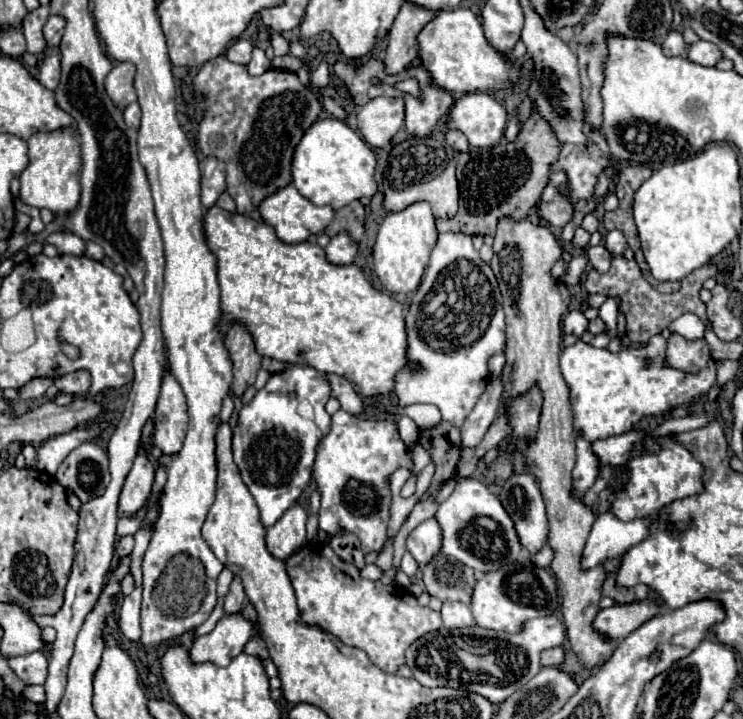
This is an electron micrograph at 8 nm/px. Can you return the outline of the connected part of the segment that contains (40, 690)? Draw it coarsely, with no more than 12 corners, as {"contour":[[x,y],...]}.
{"contour":[[43,685],[26,686],[22,694],[32,702],[45,702]]}

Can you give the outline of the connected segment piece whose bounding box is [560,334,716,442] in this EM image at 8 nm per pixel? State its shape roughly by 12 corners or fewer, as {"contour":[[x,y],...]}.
{"contour":[[564,348],[574,430],[588,442],[706,398],[700,372],[640,348]]}

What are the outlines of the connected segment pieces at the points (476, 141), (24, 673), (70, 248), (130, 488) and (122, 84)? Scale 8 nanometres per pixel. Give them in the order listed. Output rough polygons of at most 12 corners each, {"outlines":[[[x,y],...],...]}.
{"outlines":[[[486,92],[454,102],[446,128],[470,146],[504,136],[508,112]],[[44,650],[24,660],[8,658],[10,668],[24,684],[44,684],[48,656]],[[54,232],[43,243],[58,254],[82,256],[86,242],[68,232]],[[146,454],[134,458],[120,492],[120,516],[146,504],[156,468]],[[116,64],[106,76],[106,92],[120,110],[138,100],[136,68]]]}

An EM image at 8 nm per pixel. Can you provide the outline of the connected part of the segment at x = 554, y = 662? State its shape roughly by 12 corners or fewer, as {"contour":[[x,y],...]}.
{"contour":[[548,648],[540,654],[542,666],[560,666],[564,650]]}

